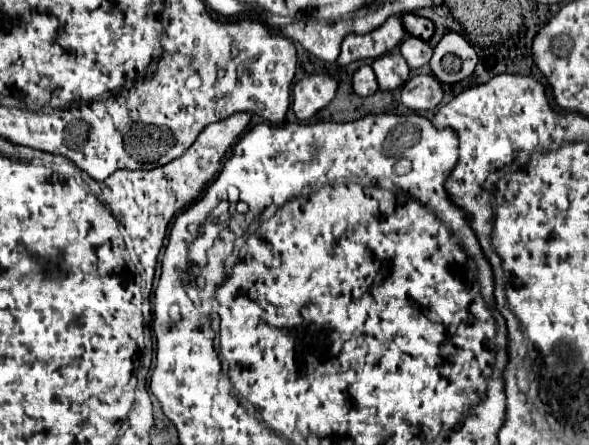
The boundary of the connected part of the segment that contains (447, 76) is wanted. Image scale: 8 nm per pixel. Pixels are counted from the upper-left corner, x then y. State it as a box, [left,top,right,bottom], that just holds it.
[429,32,477,84]

